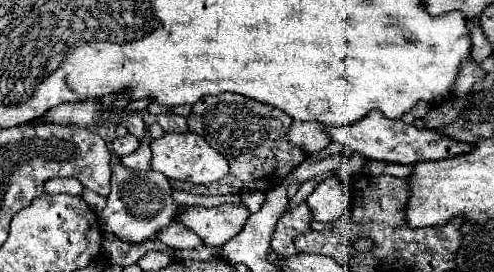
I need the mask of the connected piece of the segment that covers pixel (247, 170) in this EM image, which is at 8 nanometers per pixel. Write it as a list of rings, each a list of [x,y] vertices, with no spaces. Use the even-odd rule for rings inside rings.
[[[239,94],[201,98],[193,106],[193,114],[187,118],[187,126],[191,132],[197,132],[199,136],[209,140],[209,144],[213,144],[213,148],[217,148],[221,154],[227,154],[231,166],[229,174],[209,186],[193,186],[191,182],[177,180],[173,180],[171,186],[175,190],[193,194],[243,194],[253,190],[273,190],[295,166],[299,166],[307,158],[301,148],[289,144],[287,140],[291,122],[293,120],[285,112]]]

